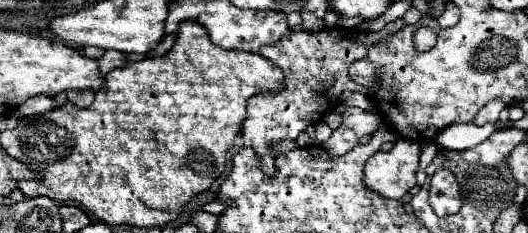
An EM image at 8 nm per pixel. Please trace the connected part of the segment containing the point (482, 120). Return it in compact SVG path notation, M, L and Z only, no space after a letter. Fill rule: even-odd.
M490 100L486 106L482 106L482 110L476 114L474 118L474 124L486 124L486 122L496 122L498 120L498 114L502 112L506 104L502 100Z

